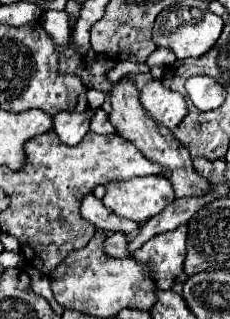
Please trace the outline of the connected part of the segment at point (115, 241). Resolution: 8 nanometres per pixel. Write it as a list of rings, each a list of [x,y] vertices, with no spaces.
[[[112,233],[112,235],[108,235],[108,237],[106,237],[106,243],[104,243],[104,251],[106,251],[110,257],[116,257],[116,259],[130,257],[126,235],[124,235],[124,233]]]

